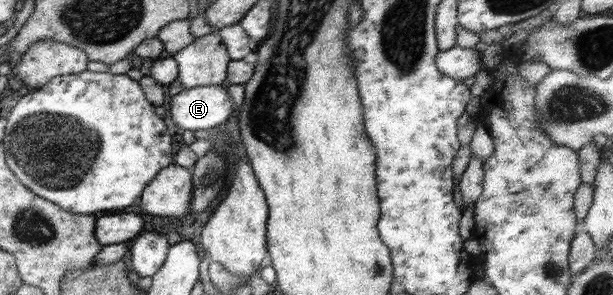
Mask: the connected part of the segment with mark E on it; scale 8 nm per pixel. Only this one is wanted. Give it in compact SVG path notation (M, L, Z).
M202 86L182 90L170 100L174 124L199 133L223 125L234 114L234 103L223 86Z

